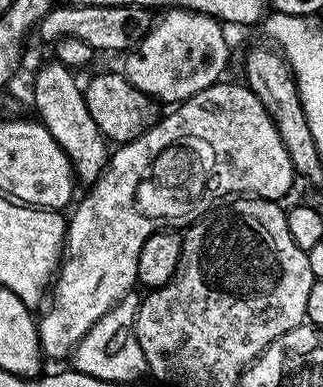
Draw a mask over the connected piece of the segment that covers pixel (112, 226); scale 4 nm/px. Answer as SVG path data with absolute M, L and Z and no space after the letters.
M219 82L208 86L204 90L200 90L192 98L183 100L182 103L177 105L173 110L167 111L170 113L168 113L167 116L165 113L149 130L144 134L140 134L140 138L115 147L102 175L99 176L93 184L89 185L87 192L90 193L88 193L82 201L80 201L81 199L77 201L77 204L79 203L78 209L76 209L74 213L69 213L66 226L66 243L64 245L60 267L56 272L56 279L52 284L52 291L48 296L48 303L45 305L45 308L47 307L46 313L44 313L42 317L39 315L36 320L38 325L38 342L42 347L42 355L47 361L62 360L65 356L67 359L67 357L73 353L74 348L84 338L84 334L88 334L88 330L92 330L92 326L96 321L104 314L108 314L108 310L112 310L112 306L116 306L123 298L131 295L133 288L130 287L135 287L135 285L138 284L138 259L140 258L140 250L144 246L144 242L148 242L148 238L153 232L185 229L187 226L201 220L202 217L207 215L219 202L225 201L235 194L249 194L251 197L259 200L285 201L285 196L289 194L290 187L293 186L294 180L296 181L292 158L288 158L288 150L284 150L284 142L280 138L280 134L276 130L272 118L266 113L264 106L260 102L260 98L256 98L254 91L246 87L245 83L242 82L238 82L238 84L226 83L227 82Z

